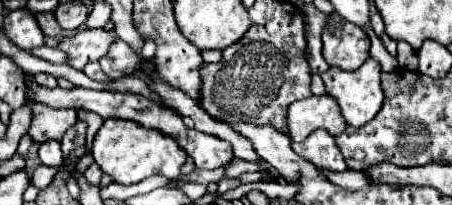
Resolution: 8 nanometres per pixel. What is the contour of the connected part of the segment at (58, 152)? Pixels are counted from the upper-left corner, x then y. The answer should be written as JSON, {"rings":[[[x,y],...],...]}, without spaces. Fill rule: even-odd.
{"rings":[[[56,140],[42,142],[42,144],[40,144],[38,154],[40,154],[40,160],[42,160],[44,164],[48,164],[48,166],[60,166],[60,164],[64,162],[60,142],[56,142]]]}

